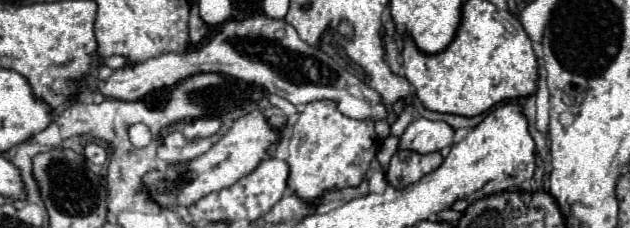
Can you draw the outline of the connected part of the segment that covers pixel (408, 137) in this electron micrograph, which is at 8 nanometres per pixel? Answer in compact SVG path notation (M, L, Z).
M416 119L408 125L408 129L400 137L400 149L408 149L420 155L440 151L442 147L448 147L452 143L454 129L444 121L428 121L428 119Z

